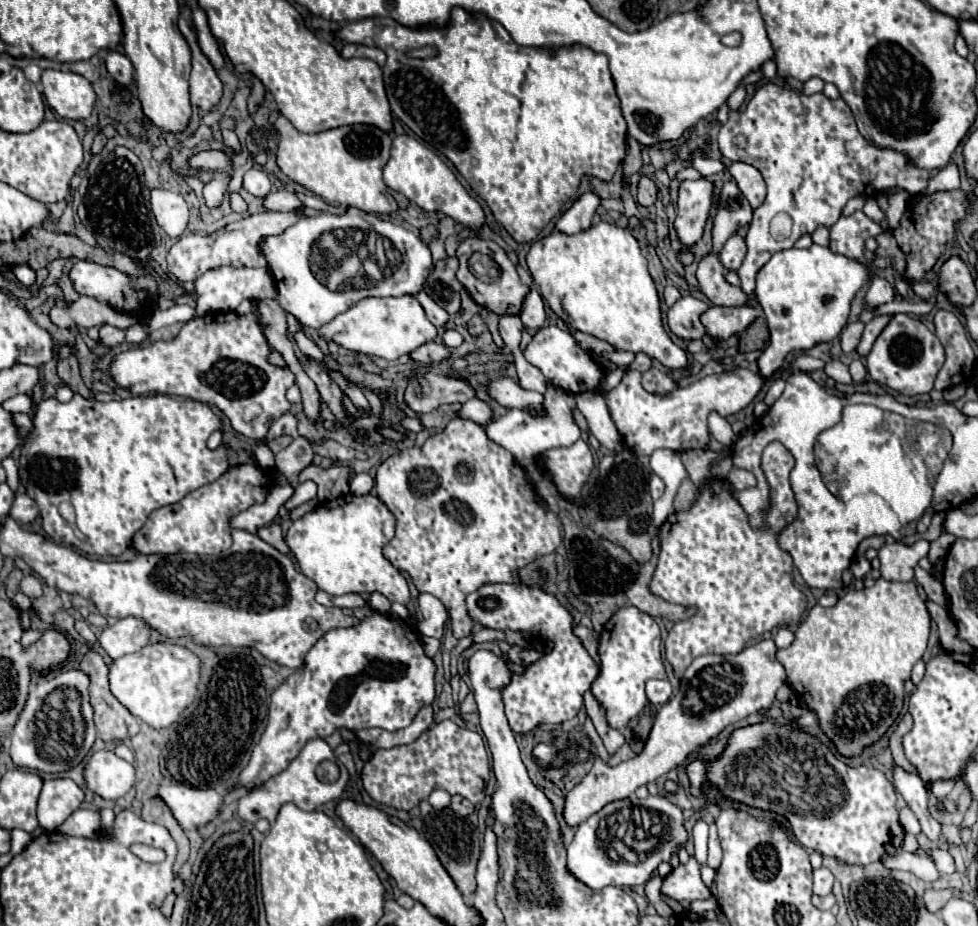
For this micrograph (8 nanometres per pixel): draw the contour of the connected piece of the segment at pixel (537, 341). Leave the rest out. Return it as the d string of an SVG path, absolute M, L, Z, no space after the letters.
M545 326L541 328L529 342L529 346L525 348L525 358L537 366L543 376L553 384L559 386L571 394L579 394L579 392L587 392L587 390L595 390L599 386L599 380L603 378L603 368L597 364L597 360L587 354L585 350L581 350L581 346L575 342L575 338L571 336L571 332L565 332L557 326Z

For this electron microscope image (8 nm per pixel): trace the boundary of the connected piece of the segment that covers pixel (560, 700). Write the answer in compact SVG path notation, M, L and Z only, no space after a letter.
M483 584L467 596L469 618L485 628L529 632L553 642L551 650L525 666L521 674L511 674L511 682L503 688L503 704L509 726L515 734L527 734L543 724L561 724L577 716L583 706L583 694L591 688L597 666L581 640L573 632L573 616L543 584Z

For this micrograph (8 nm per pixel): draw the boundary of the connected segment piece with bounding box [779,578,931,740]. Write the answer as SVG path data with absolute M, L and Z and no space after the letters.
M879 578L873 588L849 590L833 608L813 606L795 630L795 642L779 650L779 662L787 670L789 686L819 716L829 740L835 740L835 734L843 734L839 730L839 706L863 686L883 686L887 690L887 710L891 710L891 714L879 714L883 720L879 722L879 734L885 734L899 718L905 696L903 684L927 650L929 630L931 616L915 582Z

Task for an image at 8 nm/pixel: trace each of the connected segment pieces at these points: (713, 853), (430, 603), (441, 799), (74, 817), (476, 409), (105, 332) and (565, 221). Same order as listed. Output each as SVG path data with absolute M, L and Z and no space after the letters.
M711 824L711 826L709 826L709 866L711 866L713 870L719 868L721 856L723 856L723 852L721 852L719 838L717 838L717 828L715 828L715 824Z
M421 594L419 596L419 610L423 614L423 620L419 622L421 634L440 639L448 620L448 611L443 606L443 602L439 598L433 598L431 594Z
M433 790L431 794L429 794L429 804L433 806L433 808L437 808L437 810L441 810L441 808L445 808L445 806L449 806L449 800L451 800L451 796L449 796L449 792L445 792L445 790Z
M79 808L57 828L57 832L79 838L97 838L99 828L101 828L99 812L89 808Z
M479 398L467 400L467 402L463 404L463 408L461 408L459 414L461 414L463 418L469 418L469 420L473 420L473 422L477 422L477 424L483 424L483 426L493 420L493 410L491 410L491 406L489 406L487 402L479 400Z
M101 326L101 344L107 348L115 348L125 340L125 330L119 330L115 326Z
M593 190L581 194L577 202L573 202L573 206L557 220L555 228L565 234L577 234L581 230L587 230L591 226L593 214L599 204L601 204L601 198Z

